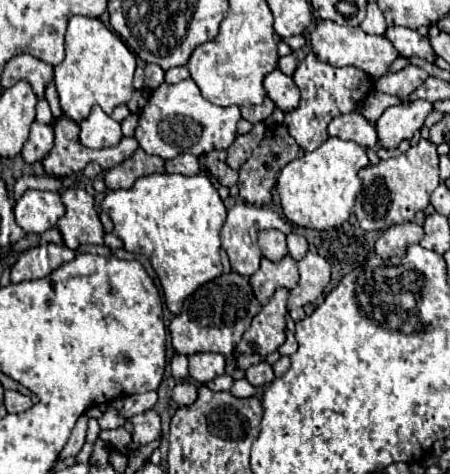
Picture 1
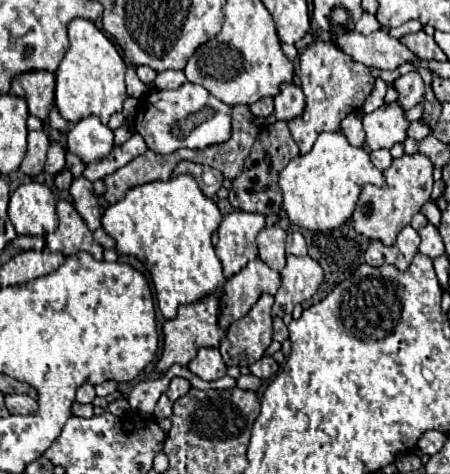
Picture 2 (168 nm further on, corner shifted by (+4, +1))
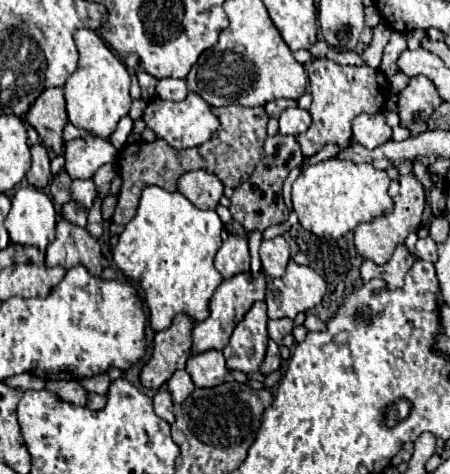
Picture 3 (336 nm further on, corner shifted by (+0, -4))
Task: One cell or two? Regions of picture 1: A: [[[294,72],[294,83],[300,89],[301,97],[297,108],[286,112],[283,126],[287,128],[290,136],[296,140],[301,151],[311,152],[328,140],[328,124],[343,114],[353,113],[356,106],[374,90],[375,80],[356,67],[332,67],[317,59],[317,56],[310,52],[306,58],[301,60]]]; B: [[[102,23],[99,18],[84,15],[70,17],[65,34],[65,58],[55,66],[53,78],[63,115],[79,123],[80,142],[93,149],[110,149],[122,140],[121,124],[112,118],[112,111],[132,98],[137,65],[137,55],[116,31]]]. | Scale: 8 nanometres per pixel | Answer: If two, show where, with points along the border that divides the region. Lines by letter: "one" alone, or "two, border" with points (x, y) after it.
A: one
B: two, border (111, 115), (95, 104), (86, 117), (78, 122)

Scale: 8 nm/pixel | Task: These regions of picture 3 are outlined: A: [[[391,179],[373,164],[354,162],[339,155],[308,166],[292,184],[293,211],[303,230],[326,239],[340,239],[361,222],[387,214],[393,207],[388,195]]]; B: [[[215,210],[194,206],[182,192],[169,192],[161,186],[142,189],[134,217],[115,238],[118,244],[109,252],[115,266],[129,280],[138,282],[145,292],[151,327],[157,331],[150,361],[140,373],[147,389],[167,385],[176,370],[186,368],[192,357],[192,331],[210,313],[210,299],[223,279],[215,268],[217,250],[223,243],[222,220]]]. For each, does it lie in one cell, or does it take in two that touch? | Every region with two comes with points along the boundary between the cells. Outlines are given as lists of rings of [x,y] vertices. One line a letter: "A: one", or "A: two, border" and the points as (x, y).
A: one
B: two, border (195, 323), (187, 313), (179, 312), (166, 328), (157, 331)

